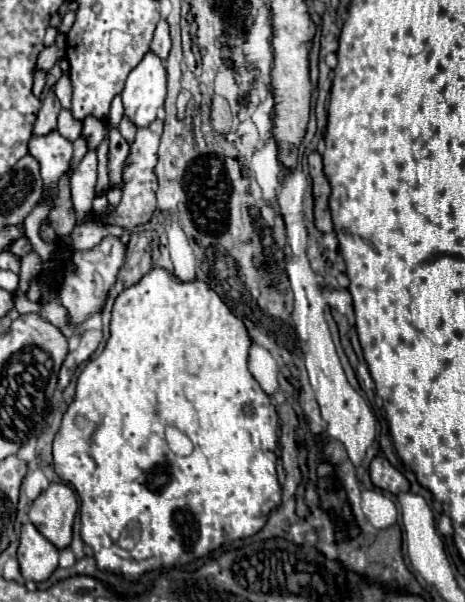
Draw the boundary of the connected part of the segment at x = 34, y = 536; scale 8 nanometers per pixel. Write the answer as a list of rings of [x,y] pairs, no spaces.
[[[26,523],[20,533],[18,563],[26,581],[44,581],[58,567],[58,549],[32,523]]]

